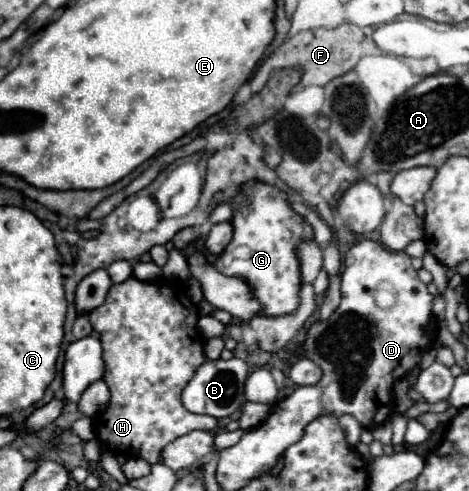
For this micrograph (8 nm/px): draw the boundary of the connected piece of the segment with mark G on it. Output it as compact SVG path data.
M250 180L242 184L238 194L230 200L234 238L214 262L216 270L226 276L238 276L250 284L254 298L260 302L262 316L288 316L296 312L300 298L300 262L298 246L314 238L312 226L292 210L290 196L272 184Z

